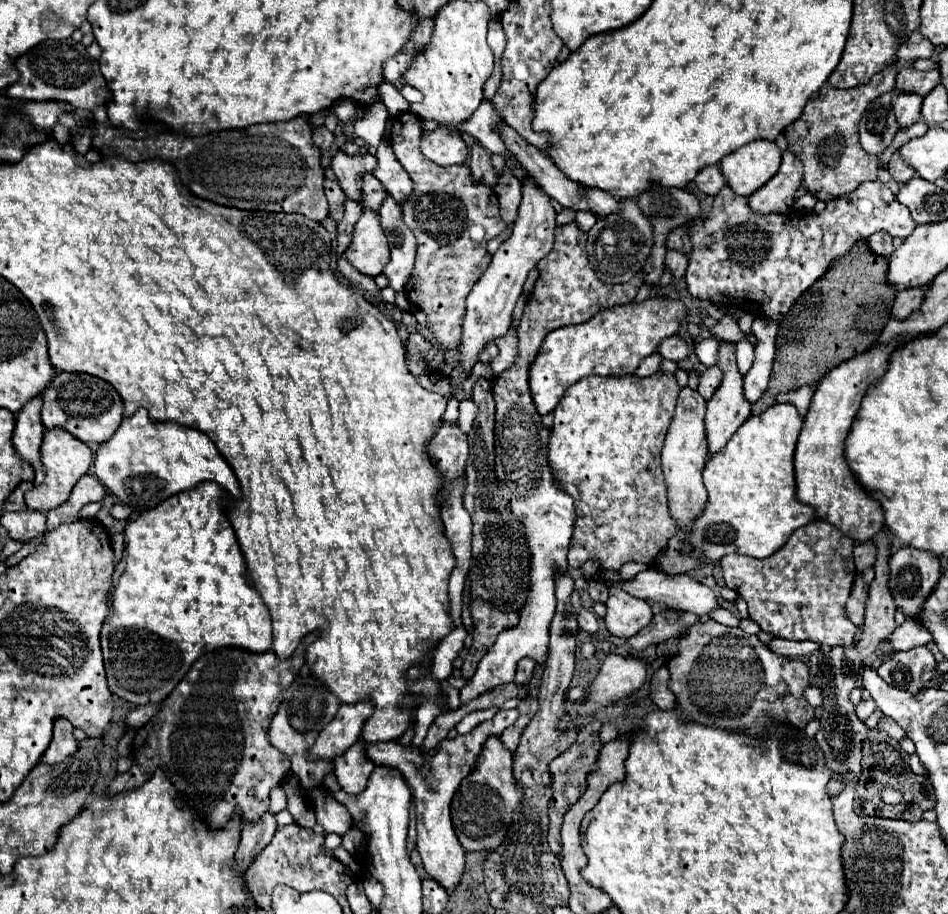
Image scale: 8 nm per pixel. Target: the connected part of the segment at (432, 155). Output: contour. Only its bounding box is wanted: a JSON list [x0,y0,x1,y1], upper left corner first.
[421,126,469,166]

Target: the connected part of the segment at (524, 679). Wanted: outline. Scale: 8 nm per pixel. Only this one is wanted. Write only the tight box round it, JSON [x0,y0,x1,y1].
[515,657,537,685]

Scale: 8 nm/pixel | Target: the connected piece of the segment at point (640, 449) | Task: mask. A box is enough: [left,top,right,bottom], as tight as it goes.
[549,374,679,570]

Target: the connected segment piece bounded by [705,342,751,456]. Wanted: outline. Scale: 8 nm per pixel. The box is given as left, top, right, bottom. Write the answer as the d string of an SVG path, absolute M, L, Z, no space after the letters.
M727 342L721 344L717 366L723 370L723 380L721 380L721 386L715 390L715 396L707 402L707 412L705 412L705 434L707 434L709 456L717 454L729 442L729 438L737 432L737 428L751 416L751 404L743 398L743 376L739 374L735 364L733 344L727 344Z

